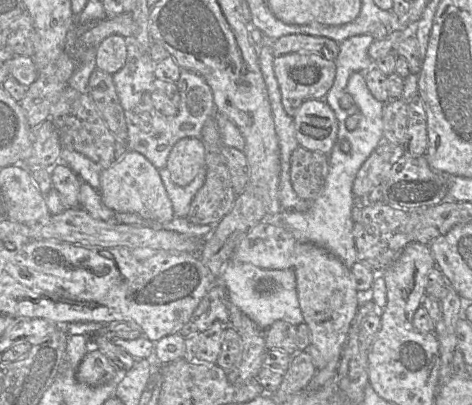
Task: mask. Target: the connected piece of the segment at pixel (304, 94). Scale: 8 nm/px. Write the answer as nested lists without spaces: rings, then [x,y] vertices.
[[[294,52],[275,57],[273,70],[281,91],[283,108],[293,117],[304,101],[325,98],[335,79],[336,64],[318,53]]]

